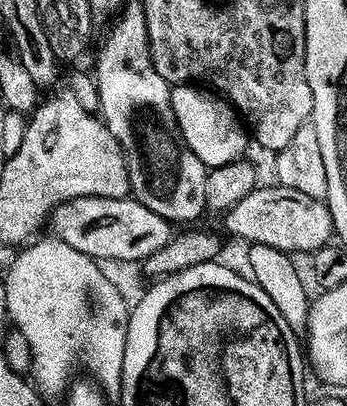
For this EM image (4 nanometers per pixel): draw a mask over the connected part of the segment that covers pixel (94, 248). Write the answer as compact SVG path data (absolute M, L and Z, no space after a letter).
M85 196L74 198L68 202L62 202L55 207L49 215L50 233L65 240L70 247L83 252L96 260L108 258L111 262L123 262L123 264L142 263L144 258L153 256L153 252L159 251L175 235L174 225L166 218L157 216L155 212L149 212L143 204L138 202L134 196L125 198L102 198L101 196Z

